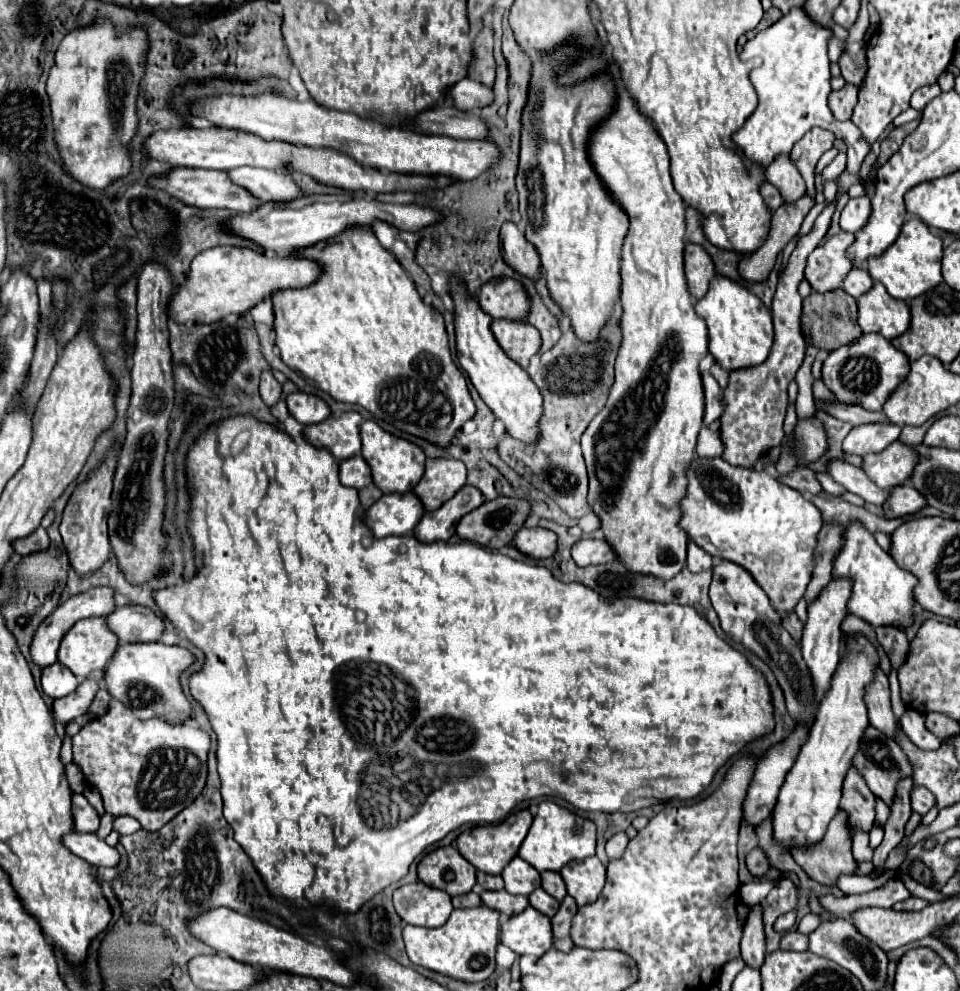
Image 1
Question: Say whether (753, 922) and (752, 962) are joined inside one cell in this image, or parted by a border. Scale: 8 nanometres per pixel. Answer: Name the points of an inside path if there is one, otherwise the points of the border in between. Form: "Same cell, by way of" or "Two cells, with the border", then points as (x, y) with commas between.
Same cell, by way of (758, 961)

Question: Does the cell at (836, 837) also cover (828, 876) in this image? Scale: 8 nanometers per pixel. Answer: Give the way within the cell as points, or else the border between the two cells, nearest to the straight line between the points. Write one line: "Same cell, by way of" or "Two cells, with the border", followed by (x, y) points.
Same cell, by way of (837, 857)

